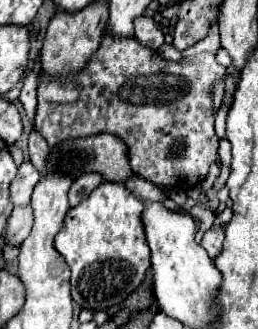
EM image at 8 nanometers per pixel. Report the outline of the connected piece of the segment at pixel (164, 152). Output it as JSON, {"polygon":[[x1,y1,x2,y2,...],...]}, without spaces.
{"polygon":[[104,34,100,48,74,80,60,84,38,78,36,130,46,138,50,148,66,138,84,138,100,132,114,134,126,142,134,174,150,180,156,186,188,190,198,186,206,178,208,168,218,162,212,92,214,82,222,80,224,74,226,68,220,66,212,54,198,54,182,58,180,62,172,62,164,60,158,52,150,52,150,48,142,46,136,38,112,42,106,40]]}

